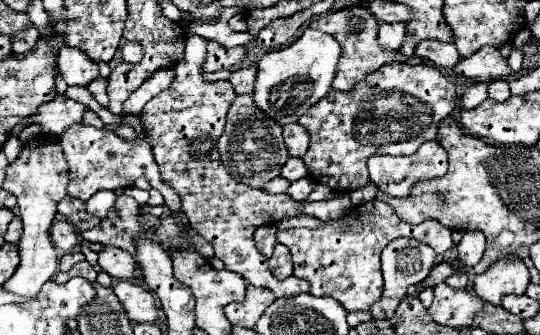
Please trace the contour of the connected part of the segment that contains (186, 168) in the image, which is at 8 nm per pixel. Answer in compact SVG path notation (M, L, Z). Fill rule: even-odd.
M199 35L187 37L185 57L179 61L175 69L175 81L169 89L155 95L141 111L141 123L145 135L151 139L153 157L159 165L161 179L173 187L183 199L183 213L189 225L205 237L215 247L215 257L225 263L227 271L239 273L253 287L265 287L275 293L275 297L293 297L295 293L309 291L307 281L297 277L287 277L277 281L267 267L267 259L255 249L253 231L261 225L271 225L281 221L283 217L293 217L299 213L313 215L321 221L333 221L345 217L351 209L349 195L341 193L327 201L315 203L297 203L289 199L285 193L269 195L263 189L247 187L235 181L217 151L217 139L225 127L225 115L235 99L233 85L229 81L207 83L203 79L201 63L205 61L207 41Z

